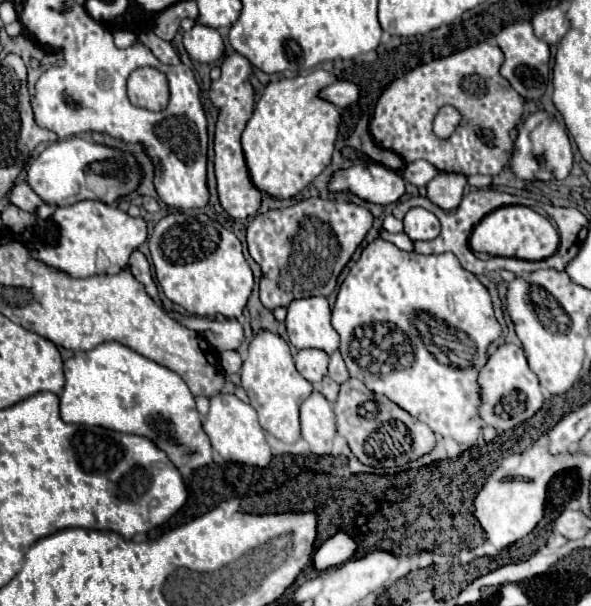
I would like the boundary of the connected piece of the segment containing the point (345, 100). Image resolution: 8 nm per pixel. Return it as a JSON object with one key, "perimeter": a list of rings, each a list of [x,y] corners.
{"perimeter":[[[335,81],[333,85],[329,85],[321,91],[321,97],[325,101],[335,103],[339,109],[343,109],[359,99],[359,87],[351,81]]]}

